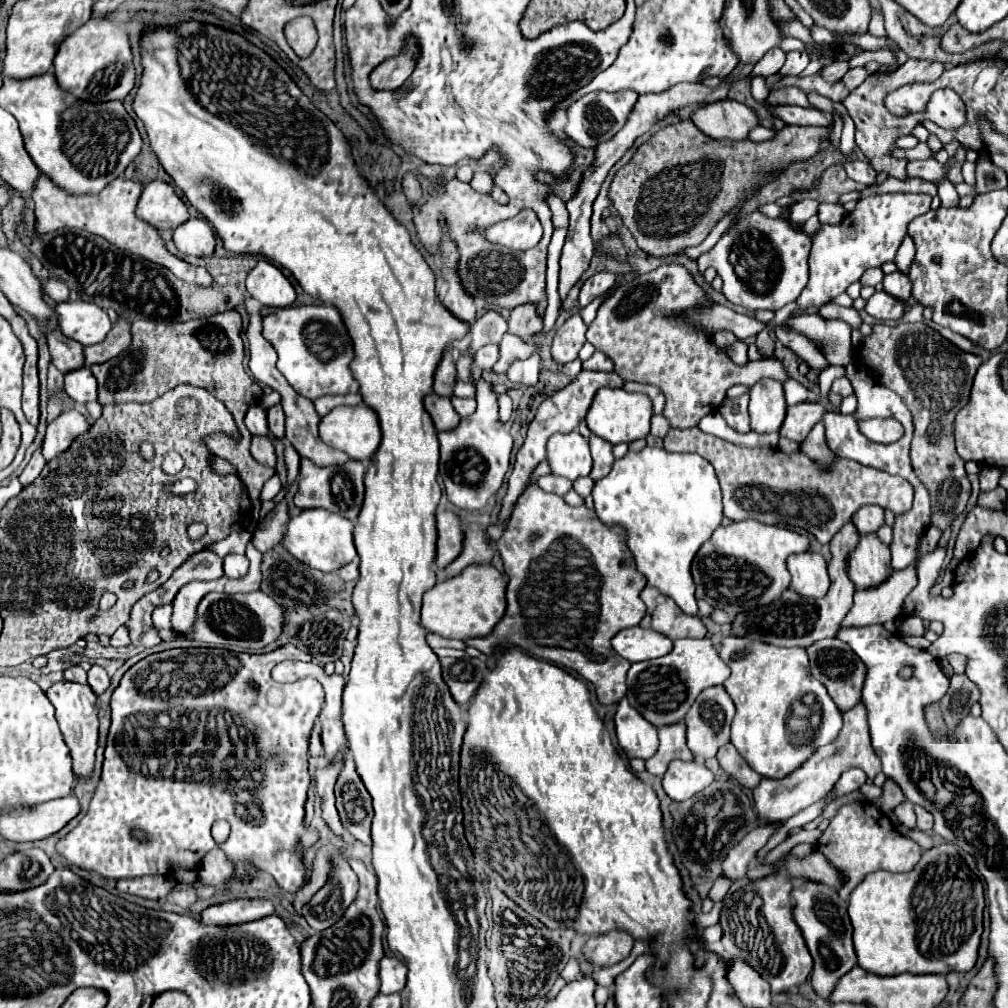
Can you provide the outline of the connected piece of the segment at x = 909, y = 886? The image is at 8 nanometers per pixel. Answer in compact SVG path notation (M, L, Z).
M950 842L926 850L914 870L904 874L872 872L850 894L848 914L854 926L854 948L858 964L878 976L896 974L948 974L970 972L978 960L978 944L982 936L984 886L968 868L958 848Z

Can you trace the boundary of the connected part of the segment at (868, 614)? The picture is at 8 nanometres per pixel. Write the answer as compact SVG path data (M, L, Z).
M914 564L888 576L888 582L876 586L876 590L856 590L854 606L846 614L842 626L868 626L884 624L894 620L900 610L906 594L916 586Z

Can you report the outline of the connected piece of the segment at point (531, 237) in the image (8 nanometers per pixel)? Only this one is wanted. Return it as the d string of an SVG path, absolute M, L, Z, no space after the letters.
M522 210L518 216L496 222L488 230L484 230L484 238L510 250L528 250L540 242L542 224L532 210Z

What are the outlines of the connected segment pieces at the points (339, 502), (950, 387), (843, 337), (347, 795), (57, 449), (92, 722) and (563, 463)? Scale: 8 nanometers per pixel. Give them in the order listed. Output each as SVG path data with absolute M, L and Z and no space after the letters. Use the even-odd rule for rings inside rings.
M300 458L300 474L298 474L298 492L294 494L294 504L300 510L308 508L326 508L330 512L342 514L352 522L356 522L358 512L364 500L364 472L366 466L356 460L348 460L344 466L316 466L308 458Z
M902 322L898 326L876 324L860 346L860 364L866 366L880 384L900 394L912 408L916 428L910 452L912 466L930 492L932 524L946 530L952 520L964 512L970 498L970 480L964 470L964 460L956 454L954 446L954 418L958 410L968 404L972 380L982 358L958 350L924 322ZM916 394L920 394L920 404L916 402Z
M818 314L812 316L790 316L788 326L814 338L822 344L822 354L830 364L846 366L854 360L850 344L850 326L842 320L824 320Z
M346 758L344 768L340 770L336 788L336 808L344 828L362 844L372 844L370 840L370 822L372 822L372 798L362 784L354 760Z
M64 410L58 418L54 418L48 424L46 438L42 444L42 452L46 460L56 458L60 452L68 450L70 444L76 440L76 436L84 434L90 428L86 422L86 416L82 416L78 410Z
M58 682L46 690L48 700L56 708L56 720L64 734L64 742L72 754L72 770L82 780L88 780L94 770L94 752L98 746L98 706L96 694L88 684L74 684L74 682Z
M578 430L568 434L554 434L548 440L548 460L552 474L564 476L568 480L588 476L592 470L588 440Z

